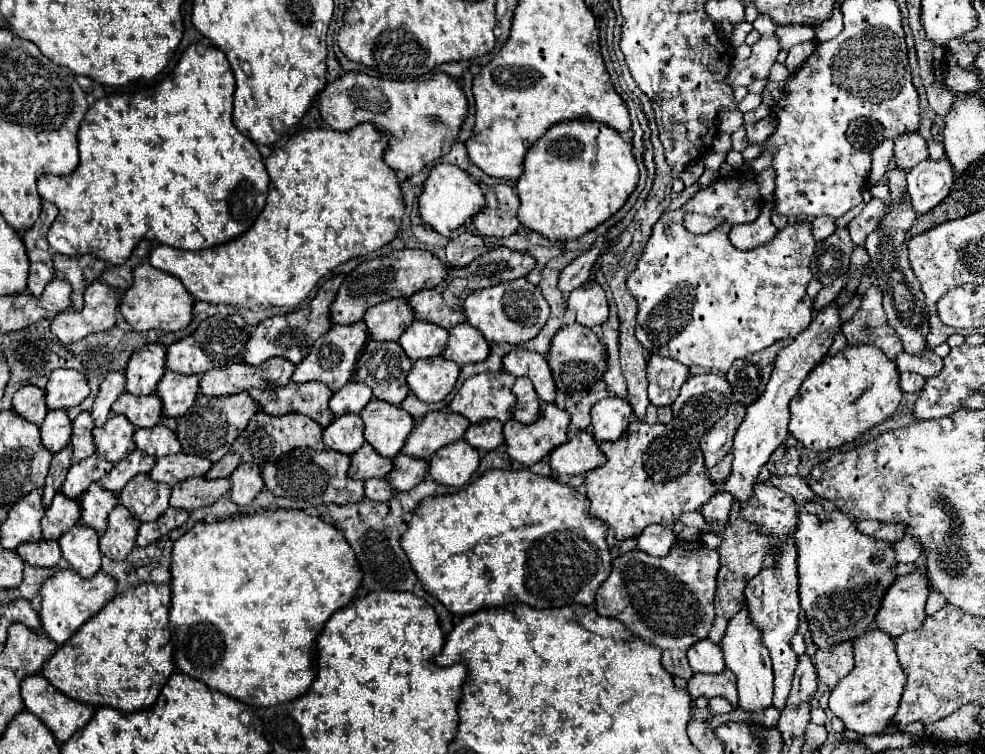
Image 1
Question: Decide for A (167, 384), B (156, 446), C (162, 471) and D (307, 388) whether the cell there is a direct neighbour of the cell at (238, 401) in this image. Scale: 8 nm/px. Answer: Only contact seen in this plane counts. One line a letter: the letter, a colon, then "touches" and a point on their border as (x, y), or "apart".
A: touches (189, 406)
B: touches (178, 440)
C: touches (198, 455)
D: touches (253, 401)

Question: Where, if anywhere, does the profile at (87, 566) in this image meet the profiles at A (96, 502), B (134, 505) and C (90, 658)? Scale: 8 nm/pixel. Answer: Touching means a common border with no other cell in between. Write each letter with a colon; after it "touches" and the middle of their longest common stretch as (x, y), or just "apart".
A: touches (90, 527)
B: apart
C: apart

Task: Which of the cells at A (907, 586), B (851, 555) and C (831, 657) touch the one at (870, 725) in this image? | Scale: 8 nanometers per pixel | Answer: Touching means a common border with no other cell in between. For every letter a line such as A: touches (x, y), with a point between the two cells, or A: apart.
A: touches (884, 631)
B: touches (863, 633)
C: touches (851, 668)

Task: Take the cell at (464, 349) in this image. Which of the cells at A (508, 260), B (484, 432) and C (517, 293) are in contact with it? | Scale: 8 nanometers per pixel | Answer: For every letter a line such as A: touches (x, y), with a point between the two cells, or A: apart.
A: touches (457, 324)
B: apart
C: touches (479, 331)

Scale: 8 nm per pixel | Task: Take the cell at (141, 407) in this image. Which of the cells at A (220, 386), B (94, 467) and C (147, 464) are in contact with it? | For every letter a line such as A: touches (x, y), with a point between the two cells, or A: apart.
A: apart
B: apart
C: apart

